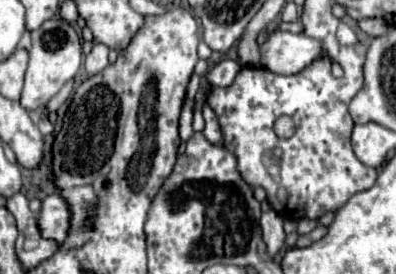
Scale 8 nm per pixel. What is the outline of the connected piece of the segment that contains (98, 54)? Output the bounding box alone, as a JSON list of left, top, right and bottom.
[85,43,109,75]

